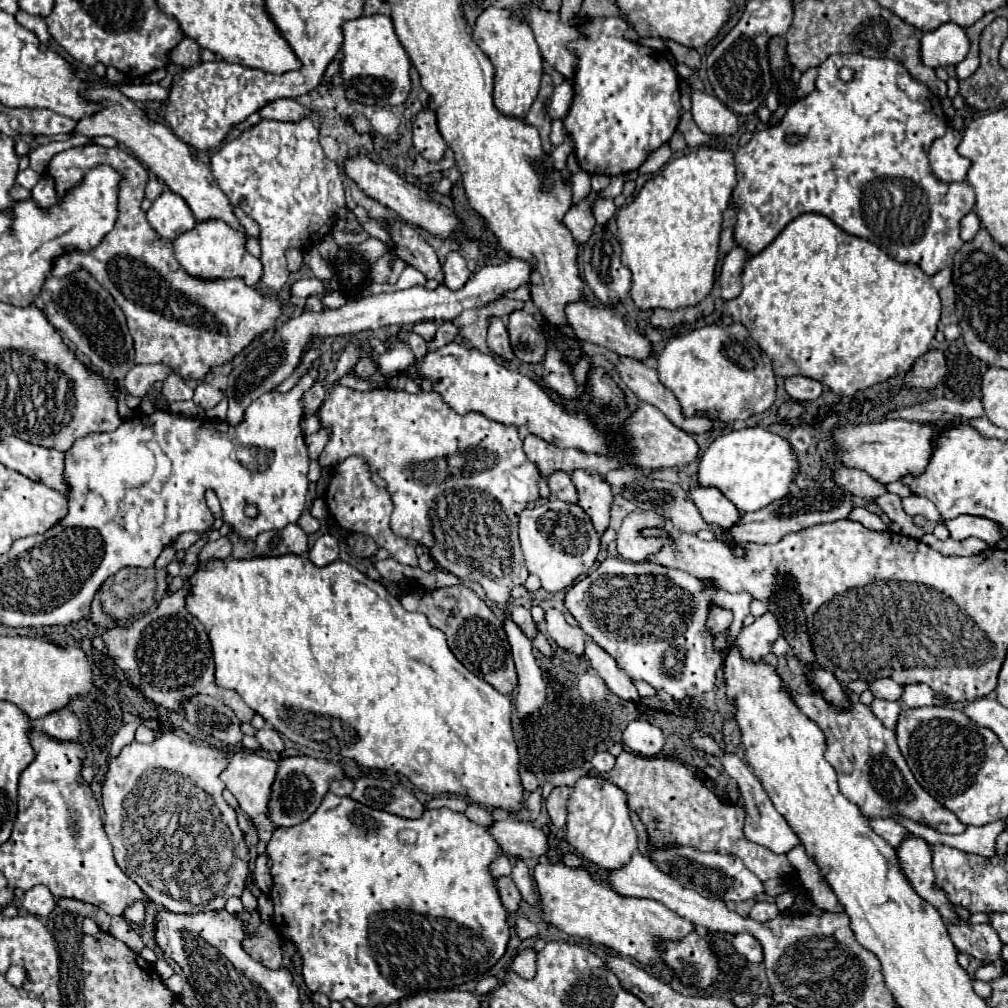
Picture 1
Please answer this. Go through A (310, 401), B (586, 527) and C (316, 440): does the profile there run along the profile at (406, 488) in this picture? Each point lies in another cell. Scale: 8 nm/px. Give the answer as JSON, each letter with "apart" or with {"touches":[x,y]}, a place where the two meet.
{"A":{"touches":[323,400]},"B":{"touches":[519,542]},"C":{"touches":[326,442]}}

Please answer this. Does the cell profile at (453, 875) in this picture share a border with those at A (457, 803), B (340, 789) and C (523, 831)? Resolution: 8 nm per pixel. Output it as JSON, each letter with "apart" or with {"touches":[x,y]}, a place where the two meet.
{"A":{"touches":[447,808]},"B":{"touches":[337,794]},"C":{"touches":[495,839]}}

